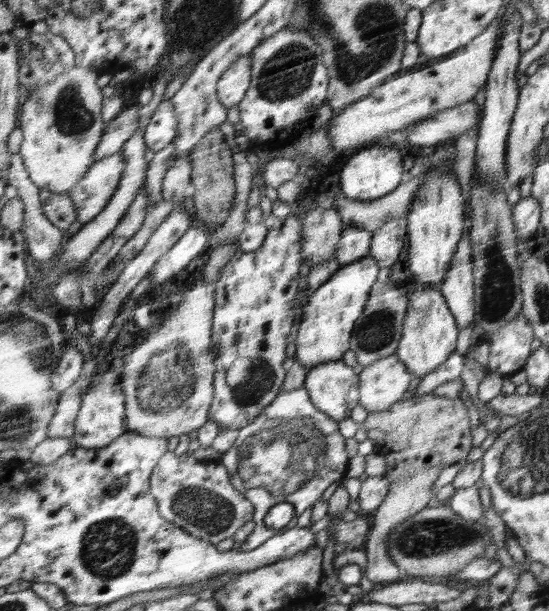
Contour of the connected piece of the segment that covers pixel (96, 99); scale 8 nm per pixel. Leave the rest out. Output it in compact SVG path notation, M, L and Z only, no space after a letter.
M77 65L71 72L62 74L52 84L29 89L30 94L23 105L20 121L20 128L24 132L20 154L30 170L32 181L40 189L48 189L54 194L72 195L72 192L86 179L96 162L118 154L140 129L143 108L140 103L126 108L115 120L109 123L104 121L102 109L104 109L105 97L103 88L98 86L100 76L101 72L98 70Z

